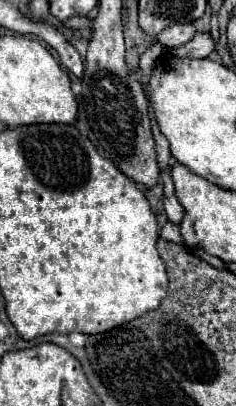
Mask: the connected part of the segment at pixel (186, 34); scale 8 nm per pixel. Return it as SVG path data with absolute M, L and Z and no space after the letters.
M185 23L185 25L173 25L173 27L167 27L163 31L163 35L157 37L159 45L165 47L165 49L171 49L171 47L179 47L179 45L185 45L187 41L191 41L195 35L195 27L191 23Z

